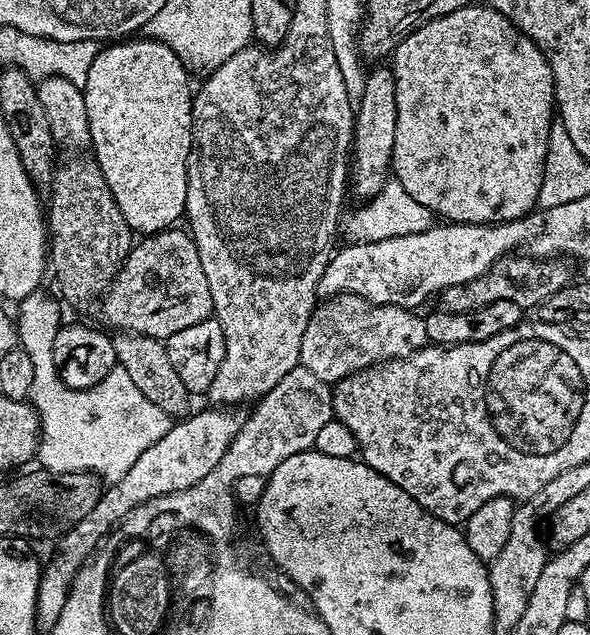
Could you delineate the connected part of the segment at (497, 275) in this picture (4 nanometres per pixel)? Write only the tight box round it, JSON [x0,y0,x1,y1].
[439,252,571,316]

